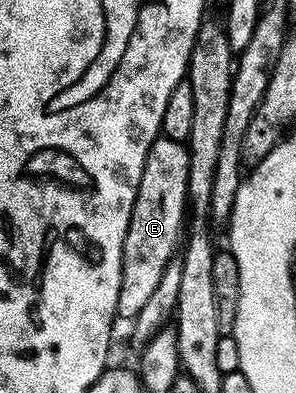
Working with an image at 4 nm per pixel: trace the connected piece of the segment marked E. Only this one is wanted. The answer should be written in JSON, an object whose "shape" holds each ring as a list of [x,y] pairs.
{"shape":[[[158,135],[149,148],[143,166],[143,174],[139,182],[137,197],[131,210],[131,218],[127,226],[127,234],[123,238],[123,258],[121,259],[121,285],[119,286],[118,317],[132,322],[137,319],[139,310],[151,298],[155,286],[163,278],[167,266],[178,255],[183,244],[183,233],[187,228],[187,201],[189,199],[189,150],[180,140],[168,140]]]}

